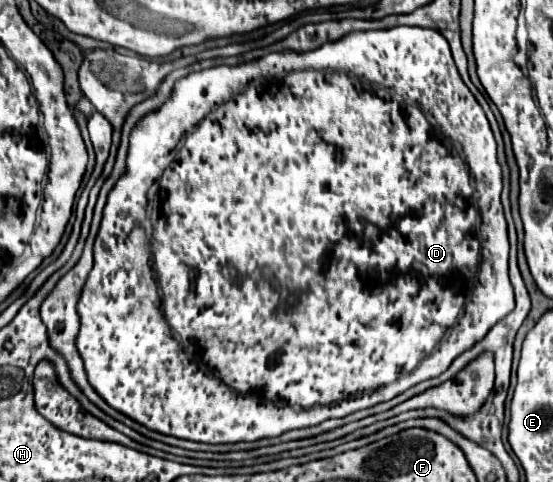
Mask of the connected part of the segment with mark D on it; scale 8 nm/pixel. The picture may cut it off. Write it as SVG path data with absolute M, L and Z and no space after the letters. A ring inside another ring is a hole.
M394 27L394 29L382 29L382 31L348 33L348 37L342 37L340 41L330 41L328 45L320 45L320 49L314 49L314 51L308 51L308 53L270 53L270 55L254 59L254 61L246 61L246 63L238 63L238 65L216 65L216 67L210 67L210 69L194 71L194 73L178 79L174 83L174 89L172 89L170 97L164 101L164 105L160 105L158 109L154 109L148 115L144 115L132 127L130 149L128 149L128 157L126 157L126 171L118 179L118 183L112 187L112 191L108 195L108 201L106 201L106 207L104 207L104 217L102 217L100 231L98 231L98 241L96 241L98 245L94 243L94 267L92 267L92 271L88 275L88 281L84 283L84 289L80 293L80 301L76 305L76 311L78 311L78 317L80 317L80 331L78 331L78 337L76 337L76 347L78 347L78 353L80 353L82 361L84 361L84 369L86 369L90 385L94 387L94 391L110 407L114 407L116 411L128 415L130 419L138 421L140 425L144 425L144 427L148 427L152 431L158 431L158 433L164 433L164 435L172 435L172 437L180 437L180 439L188 439L188 441L200 441L200 443L240 443L240 441L258 441L258 439L266 439L266 437L278 437L278 435L282 435L286 431L292 431L292 429L304 429L304 427L312 427L312 425L318 425L318 423L328 421L328 419L346 417L346 415L356 413L360 409L366 409L366 407L390 401L392 397L404 393L406 389L410 389L410 387L414 387L414 385L418 385L422 381L428 381L428 379L434 379L434 377L442 375L458 355L462 355L464 351L472 349L478 341L482 341L484 335L500 319L504 319L508 313L512 313L512 309L514 309L514 290L510 279L508 279L508 249L510 249L508 247L508 231L506 231L504 209L502 209L502 203L500 203L502 167L500 167L500 163L496 159L496 141L494 141L492 129L488 129L488 125L490 123L488 123L482 107L478 105L478 101L474 99L470 89L464 85L464 81L462 81L462 77L460 77L460 73L458 73L458 69L454 65L448 41L438 31L422 29L422 27ZM316 69L318 71L334 69L334 71L342 71L342 73L316 73ZM380 85L388 87L394 93L384 93L384 89ZM412 101L420 103L424 109L420 109L420 105L416 105ZM424 113L432 115L436 125L440 125L440 127L432 125ZM448 137L452 141L462 143L463 152L460 155L452 149L452 141ZM154 181L156 181L156 193L154 193L152 211L150 211L150 217L148 217L146 215L146 203L148 203L146 193L148 193L148 187ZM146 217L148 217L150 227L152 227L150 239L148 239L146 227L144 227ZM174 335L178 337L182 351L178 351L178 341L174 341Z

